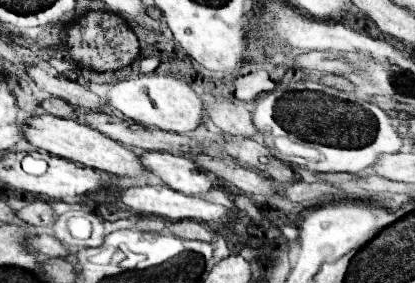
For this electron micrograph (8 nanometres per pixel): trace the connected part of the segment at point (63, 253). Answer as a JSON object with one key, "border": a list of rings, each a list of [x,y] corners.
{"border":[[[41,235],[41,241],[29,241],[37,251],[41,251],[41,253],[45,253],[45,255],[51,255],[51,257],[67,257],[67,255],[71,255],[71,251],[69,251],[69,247],[67,245],[63,245],[59,239],[55,239],[55,237],[49,237],[49,235]]]}

